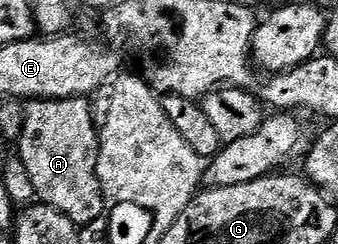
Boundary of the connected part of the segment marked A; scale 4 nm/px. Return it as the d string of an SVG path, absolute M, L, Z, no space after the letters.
M85 97L76 99L31 99L25 103L25 120L23 133L19 140L19 157L23 165L27 165L27 174L31 176L31 185L35 185L35 193L40 202L49 207L59 209L63 217L71 217L78 228L85 227L91 221L102 218L106 214L107 200L101 191L101 182L97 176L99 161L98 120L93 118L90 100Z

